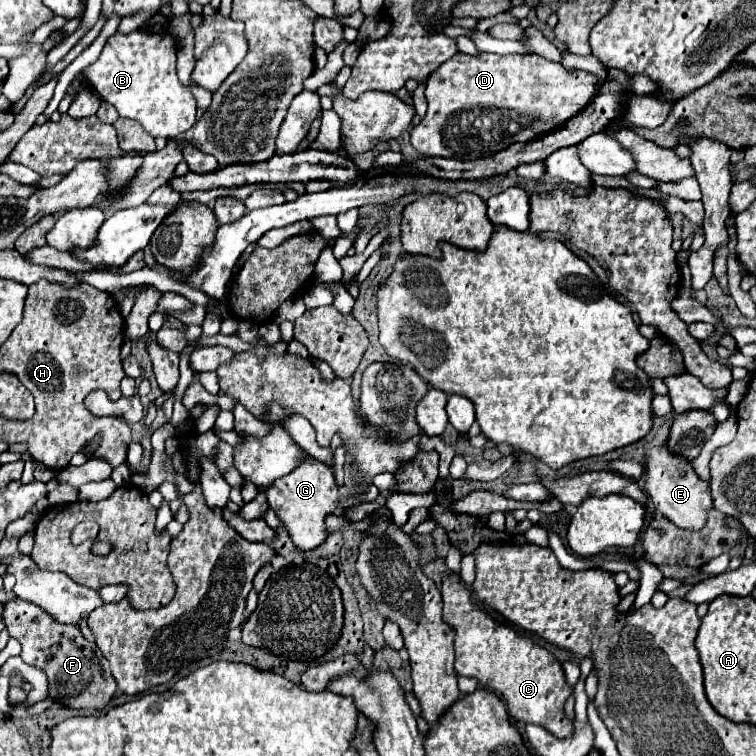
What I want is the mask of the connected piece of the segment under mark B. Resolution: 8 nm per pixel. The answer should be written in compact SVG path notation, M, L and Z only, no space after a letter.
M132 31L128 35L116 33L114 37L108 39L100 59L94 65L86 67L82 73L90 79L90 85L102 95L102 99L106 99L116 107L120 117L140 121L140 125L152 137L174 139L176 135L188 131L196 123L196 101L192 93L186 91L186 87L178 81L176 75L176 41L172 39L172 35L142 33L142 31Z

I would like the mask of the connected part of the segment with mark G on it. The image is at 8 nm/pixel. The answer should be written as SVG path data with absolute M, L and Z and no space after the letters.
M304 453L304 459L298 461L298 467L292 473L276 479L270 487L264 489L264 493L266 493L270 509L282 519L282 523L290 531L294 545L304 551L318 547L328 537L326 527L324 527L326 515L330 515L330 513L340 515L340 509L336 507L340 493L334 483L332 469L306 453Z

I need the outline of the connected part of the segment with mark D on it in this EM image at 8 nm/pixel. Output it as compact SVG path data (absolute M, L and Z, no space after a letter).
M456 53L428 77L428 113L412 129L410 141L424 157L470 161L496 155L512 143L526 143L568 121L588 105L594 85L594 75L566 71L560 63L534 53Z

